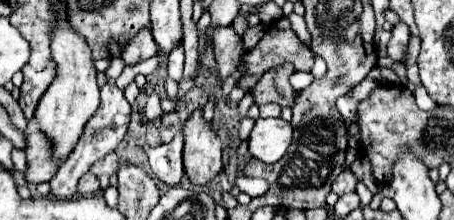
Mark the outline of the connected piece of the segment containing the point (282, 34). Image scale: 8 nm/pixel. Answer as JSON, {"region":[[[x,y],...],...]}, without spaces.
{"region":[[[287,17],[275,21],[265,33],[265,37],[257,43],[257,47],[247,51],[243,59],[247,63],[247,73],[243,75],[239,85],[245,91],[253,89],[269,69],[285,61],[293,63],[295,71],[311,71],[313,67],[311,49],[297,39]]]}

